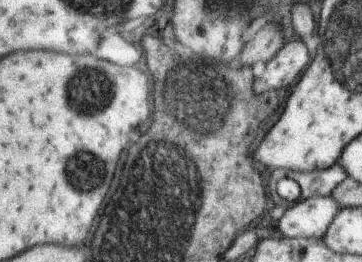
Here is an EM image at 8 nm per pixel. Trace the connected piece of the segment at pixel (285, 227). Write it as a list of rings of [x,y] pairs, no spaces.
[[[330,195],[302,198],[286,209],[276,227],[282,238],[323,239],[339,210],[338,201]]]

